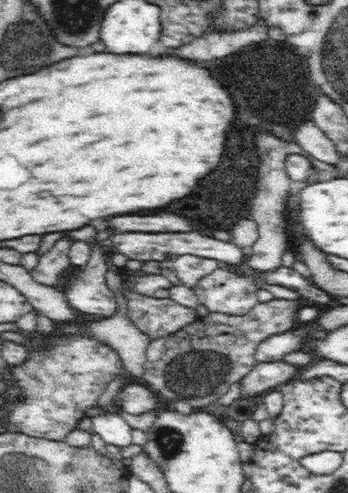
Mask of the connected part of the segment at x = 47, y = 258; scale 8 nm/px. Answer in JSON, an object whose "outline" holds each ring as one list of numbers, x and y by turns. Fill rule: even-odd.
{"outline":[[63,236,61,240,55,242,55,246,43,253,36,267,31,269,31,276,39,283,47,286,59,286,61,273,71,266,69,262,69,248,71,248,71,238]]}

